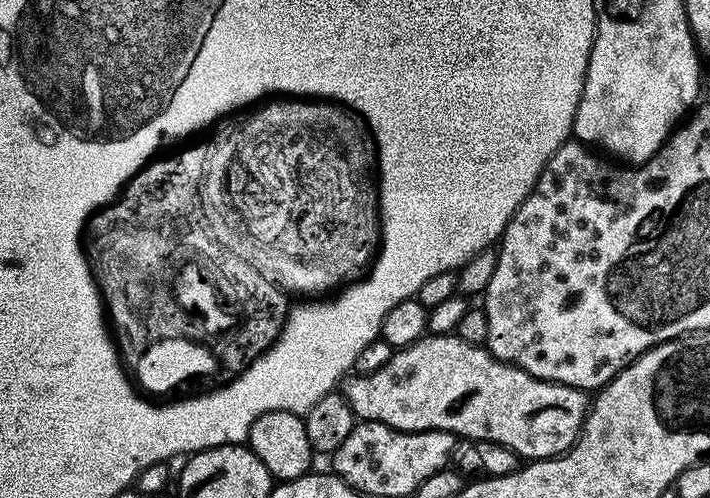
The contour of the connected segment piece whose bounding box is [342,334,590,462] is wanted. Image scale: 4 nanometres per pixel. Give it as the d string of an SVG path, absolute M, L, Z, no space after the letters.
M425 334L420 339L414 341L413 344L406 345L405 348L395 349L390 362L386 362L386 366L382 366L381 369L374 370L368 375L353 375L344 386L345 388L342 388L342 394L348 399L348 404L354 410L357 421L363 422L369 420L370 422L378 422L379 424L390 426L399 432L451 432L457 438L463 438L473 442L477 440L494 442L495 444L501 444L510 450L514 450L516 456L528 462L533 460L548 460L551 456L561 456L563 452L568 451L575 444L578 437L580 437L580 431L584 425L585 418L588 416L588 409L590 407L589 397L584 397L587 395L581 389L571 388L565 384L555 384L549 380L534 378L531 374L523 372L521 368L516 368L513 364L503 364L501 360L492 356L487 347L467 344L464 339L455 334L446 336Z

